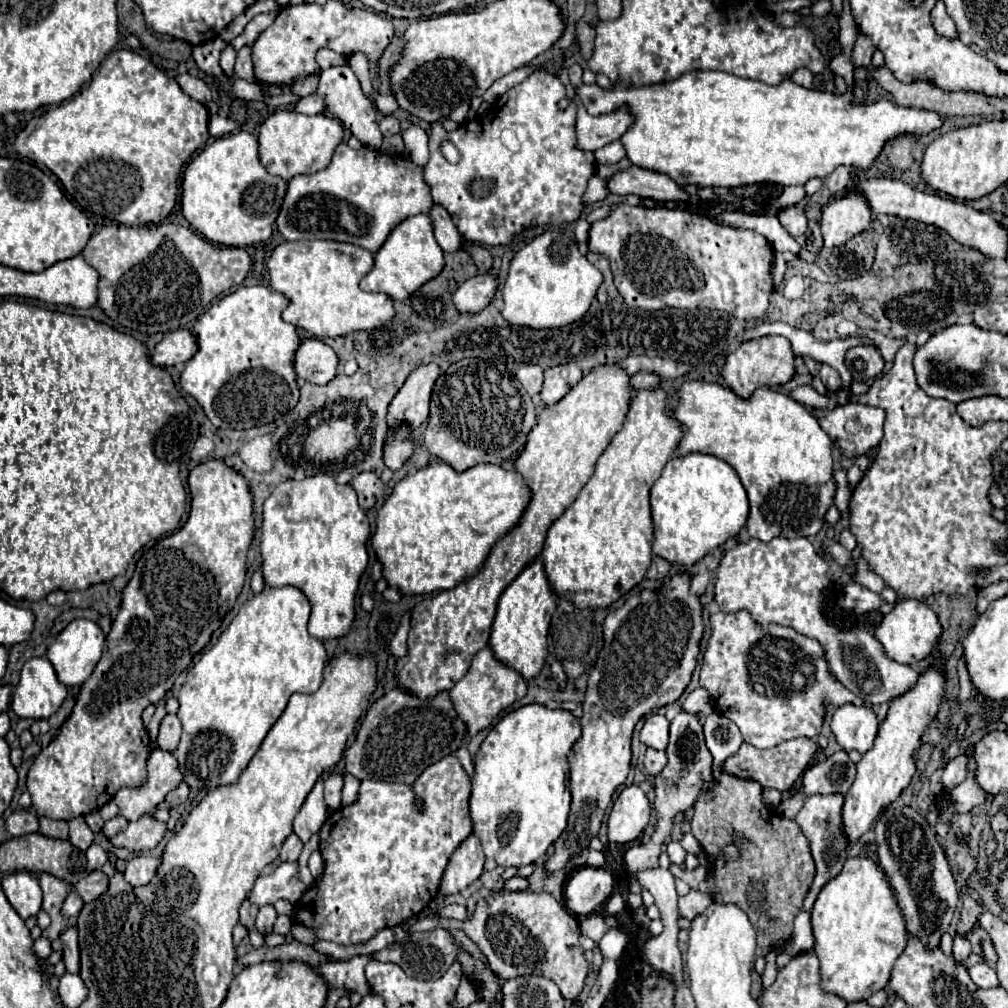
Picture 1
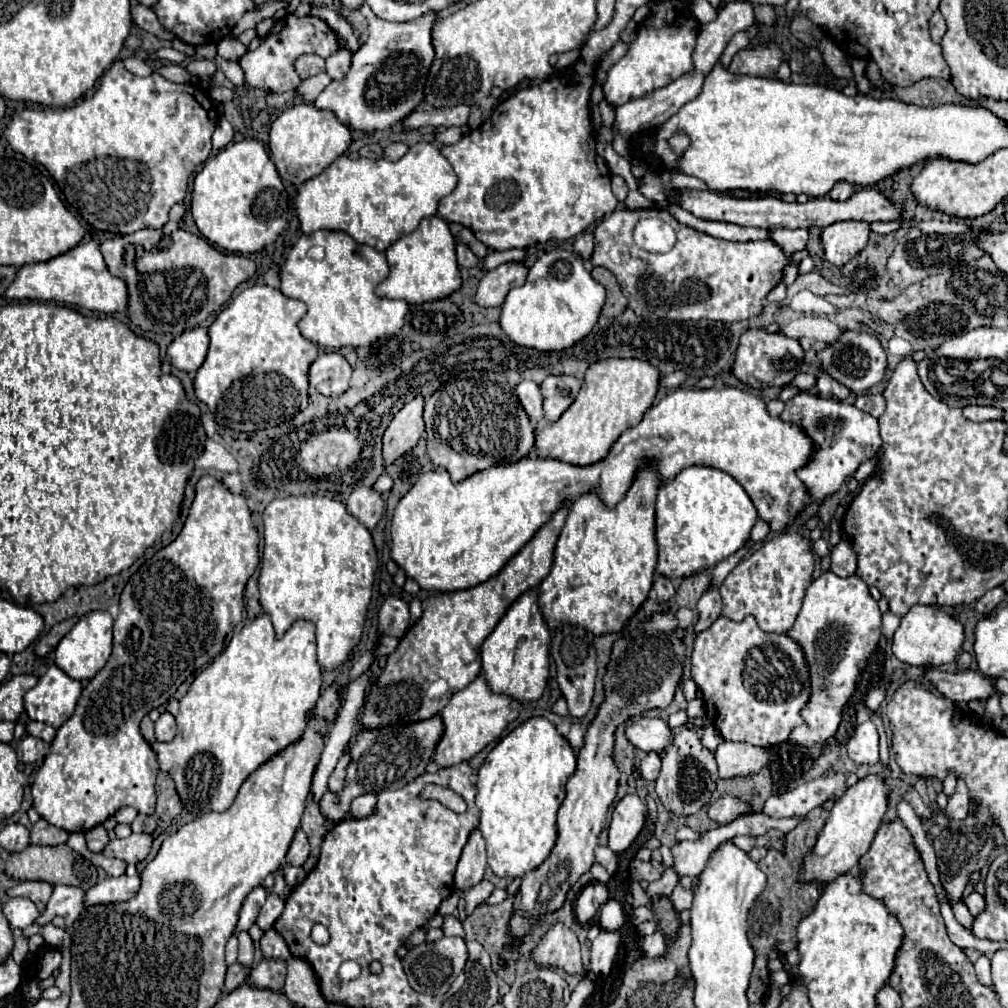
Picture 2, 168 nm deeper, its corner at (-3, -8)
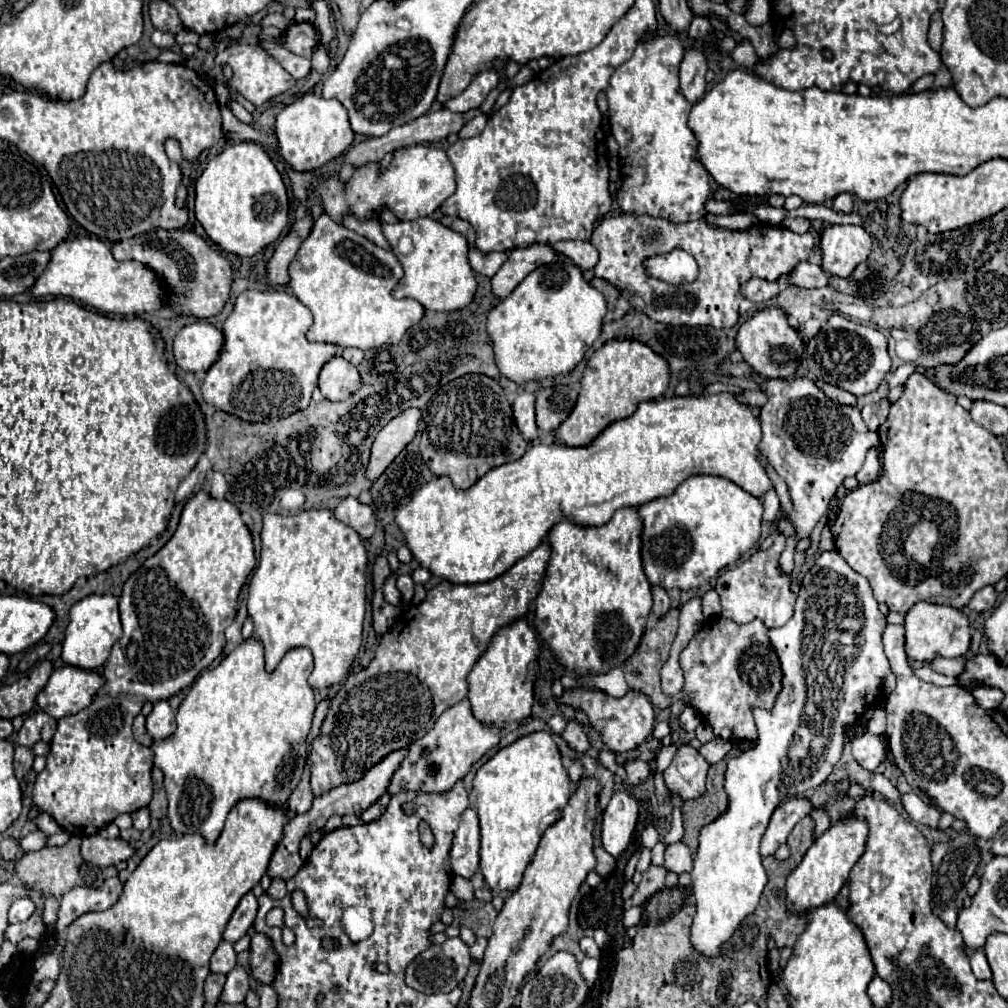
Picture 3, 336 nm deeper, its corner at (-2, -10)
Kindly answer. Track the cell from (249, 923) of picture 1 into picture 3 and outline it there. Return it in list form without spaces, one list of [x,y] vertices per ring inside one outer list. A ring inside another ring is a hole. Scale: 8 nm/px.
[[[235,966],[235,970],[231,970],[227,974],[223,992],[219,996],[219,1002],[223,1004],[239,1004],[245,1000],[245,994],[249,990],[249,974],[243,966]]]

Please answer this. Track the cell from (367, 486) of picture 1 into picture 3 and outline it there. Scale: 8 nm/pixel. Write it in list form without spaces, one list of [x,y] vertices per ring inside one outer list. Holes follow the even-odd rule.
[[[343,498],[333,510],[335,518],[351,526],[361,538],[371,538],[375,532],[375,514],[369,506],[361,504],[357,498]]]

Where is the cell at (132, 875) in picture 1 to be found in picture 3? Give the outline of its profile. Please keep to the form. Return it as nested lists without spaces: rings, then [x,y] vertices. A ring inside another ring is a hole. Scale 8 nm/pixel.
[[[119,878],[105,880],[105,884],[101,888],[81,886],[81,888],[69,890],[59,902],[59,912],[57,912],[55,924],[45,924],[47,930],[55,932],[55,934],[63,934],[65,928],[81,914],[99,912],[99,910],[107,910],[109,906],[113,906],[113,902],[117,902],[121,890],[123,890],[123,884],[119,882]]]

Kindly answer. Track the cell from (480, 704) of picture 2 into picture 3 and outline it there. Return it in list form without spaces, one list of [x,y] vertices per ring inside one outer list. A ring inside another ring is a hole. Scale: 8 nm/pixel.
[[[463,700],[445,710],[445,714],[441,714],[441,718],[435,722],[433,730],[429,730],[429,734],[425,734],[409,746],[407,756],[403,758],[401,766],[395,770],[387,786],[387,794],[393,798],[403,790],[439,794],[449,792],[455,786],[455,782],[461,780],[469,772],[469,768],[495,744],[499,744],[499,730],[477,722],[471,714],[469,702]]]

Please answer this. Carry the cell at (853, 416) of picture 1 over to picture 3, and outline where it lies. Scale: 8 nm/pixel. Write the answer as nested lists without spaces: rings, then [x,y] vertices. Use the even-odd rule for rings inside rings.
[[[729,356],[719,362],[717,372],[737,378],[753,376],[757,384],[763,386],[763,394],[767,396],[767,402],[759,412],[759,422],[763,430],[759,452],[787,482],[793,502],[791,524],[795,528],[795,534],[787,538],[785,550],[779,556],[779,570],[783,574],[789,574],[793,570],[795,544],[801,538],[811,536],[811,530],[825,514],[831,498],[835,496],[843,480],[859,472],[869,448],[879,446],[879,436],[865,426],[861,412],[855,406],[841,406],[833,402],[815,386],[815,382],[805,376],[795,376],[793,380],[761,378],[751,370],[747,362],[731,362]]]

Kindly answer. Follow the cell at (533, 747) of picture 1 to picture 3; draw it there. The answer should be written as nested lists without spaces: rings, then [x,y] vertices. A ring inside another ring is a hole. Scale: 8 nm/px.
[[[533,732],[529,736],[519,738],[511,746],[501,748],[493,758],[489,758],[475,774],[473,794],[477,796],[477,814],[481,824],[481,850],[479,850],[479,870],[487,882],[487,886],[495,892],[513,892],[519,888],[523,872],[531,862],[543,832],[561,818],[561,810],[565,808],[571,796],[571,782],[561,764],[561,754],[547,732]]]

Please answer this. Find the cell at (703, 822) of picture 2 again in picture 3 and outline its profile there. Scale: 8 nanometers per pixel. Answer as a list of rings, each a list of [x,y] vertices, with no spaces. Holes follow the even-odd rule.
[[[719,760],[717,764],[709,766],[707,774],[707,792],[701,798],[683,802],[683,828],[685,834],[681,838],[683,844],[691,848],[691,852],[697,850],[697,834],[705,822],[713,822],[717,814],[725,812],[725,790],[723,790],[723,772],[725,772],[725,760]]]

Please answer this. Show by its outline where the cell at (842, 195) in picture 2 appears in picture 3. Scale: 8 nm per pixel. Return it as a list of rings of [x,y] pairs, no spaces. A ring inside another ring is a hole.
[[[839,194],[833,200],[833,210],[839,214],[851,214],[853,212],[853,196],[851,194]]]

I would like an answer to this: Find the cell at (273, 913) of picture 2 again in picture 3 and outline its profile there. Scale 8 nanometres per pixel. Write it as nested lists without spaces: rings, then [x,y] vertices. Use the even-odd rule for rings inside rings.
[[[273,878],[271,880],[271,886],[267,890],[267,894],[271,898],[283,898],[287,894],[287,888],[285,888],[285,880],[283,878]]]

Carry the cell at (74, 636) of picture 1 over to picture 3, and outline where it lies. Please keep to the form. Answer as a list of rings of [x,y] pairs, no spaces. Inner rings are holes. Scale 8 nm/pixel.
[[[89,594],[83,600],[75,602],[69,610],[69,624],[63,642],[63,660],[77,668],[97,670],[105,664],[113,644],[121,638],[121,634],[123,630],[119,620],[119,600],[111,594]]]

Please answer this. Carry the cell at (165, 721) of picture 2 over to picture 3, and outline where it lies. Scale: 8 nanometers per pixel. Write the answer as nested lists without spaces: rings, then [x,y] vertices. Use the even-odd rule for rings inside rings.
[[[167,700],[153,702],[153,712],[145,718],[145,728],[153,740],[161,740],[161,738],[167,738],[169,734],[173,734],[175,712],[171,710]]]

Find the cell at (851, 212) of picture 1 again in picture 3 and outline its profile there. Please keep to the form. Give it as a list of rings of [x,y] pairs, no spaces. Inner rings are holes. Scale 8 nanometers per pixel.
[[[829,226],[821,234],[821,268],[839,278],[849,278],[855,266],[867,260],[871,236],[861,226]]]

